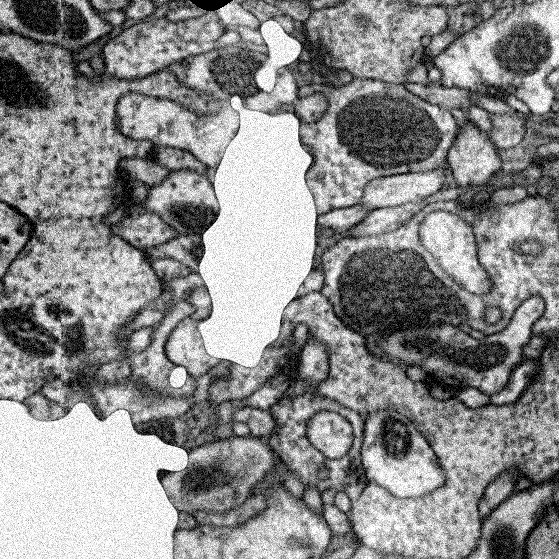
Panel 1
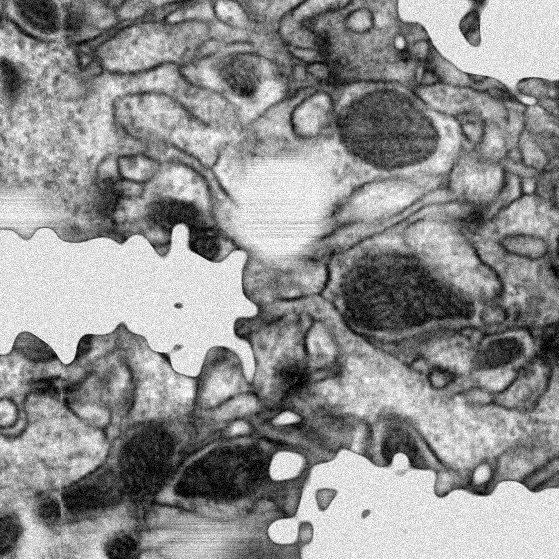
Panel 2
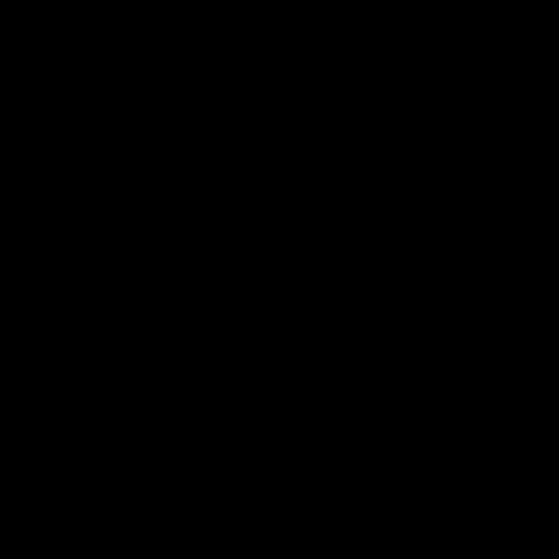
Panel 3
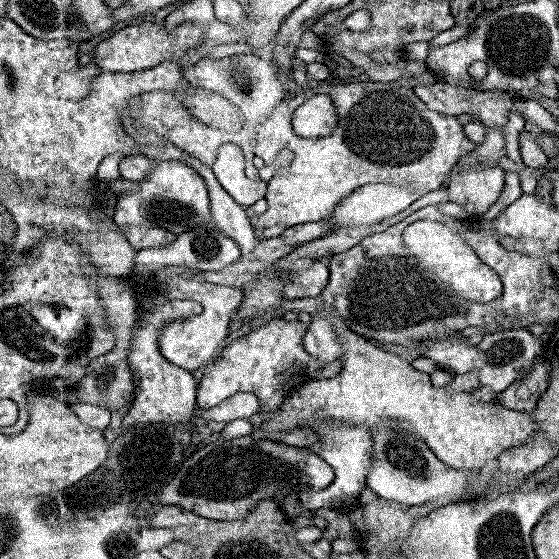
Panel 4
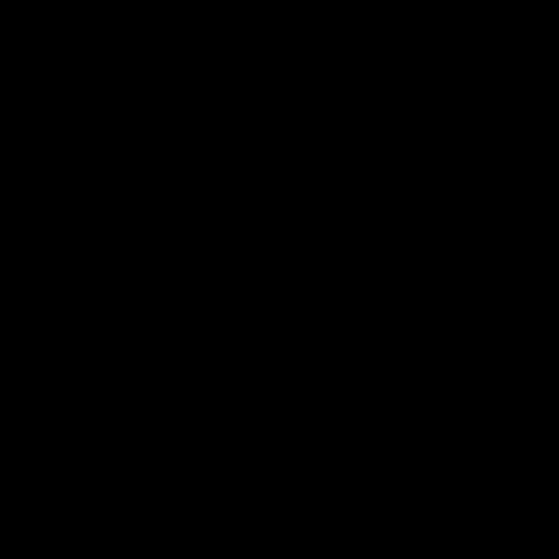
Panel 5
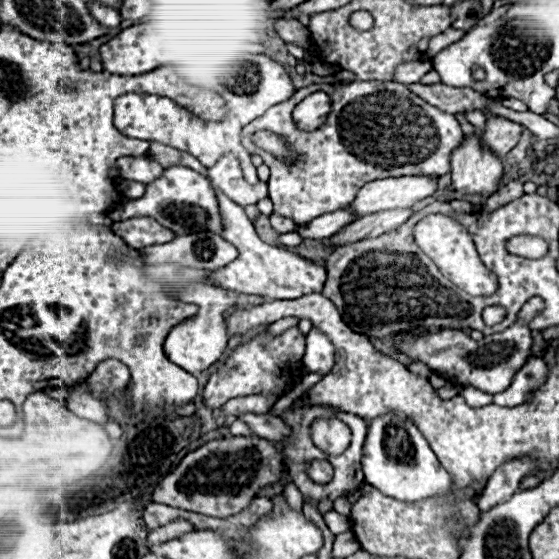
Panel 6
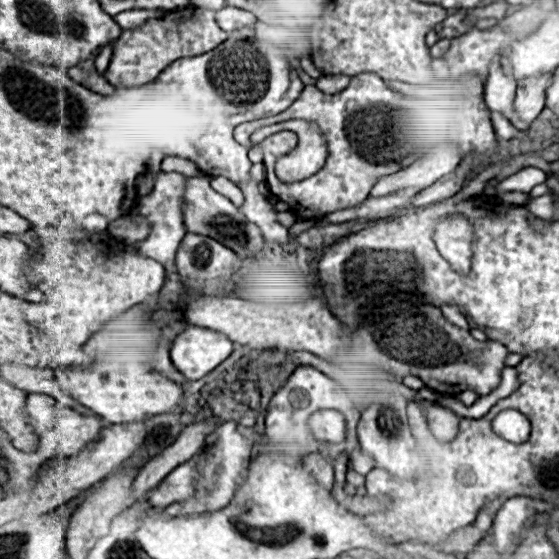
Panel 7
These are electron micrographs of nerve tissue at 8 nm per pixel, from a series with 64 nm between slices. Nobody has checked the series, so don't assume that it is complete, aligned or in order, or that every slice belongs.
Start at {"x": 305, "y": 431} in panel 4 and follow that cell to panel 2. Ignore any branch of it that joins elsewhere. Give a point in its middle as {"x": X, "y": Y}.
{"x": 291, "y": 435}

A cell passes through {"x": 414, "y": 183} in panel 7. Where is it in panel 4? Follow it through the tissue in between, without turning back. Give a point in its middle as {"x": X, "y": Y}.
{"x": 367, "y": 207}

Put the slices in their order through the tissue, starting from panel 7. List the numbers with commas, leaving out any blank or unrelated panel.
7, 1, 6, 2, 4

